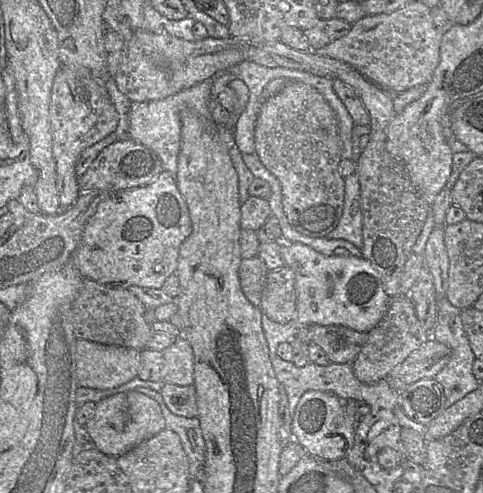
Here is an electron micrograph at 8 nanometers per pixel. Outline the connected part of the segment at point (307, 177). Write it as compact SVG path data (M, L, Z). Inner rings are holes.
M289 81L277 94L260 106L254 128L255 154L265 168L276 176L282 190L282 206L289 224L308 237L325 237L337 226L343 211L345 178L339 173L342 159L336 116L315 88Z

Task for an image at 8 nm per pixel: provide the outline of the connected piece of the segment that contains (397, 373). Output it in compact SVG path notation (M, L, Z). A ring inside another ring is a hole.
M427 340L387 376L389 386L397 391L424 378L434 378L448 363L451 350L436 340Z

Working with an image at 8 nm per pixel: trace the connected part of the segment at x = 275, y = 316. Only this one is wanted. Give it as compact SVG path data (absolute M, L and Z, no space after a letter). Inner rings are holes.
M285 265L268 272L260 307L263 314L277 323L286 324L295 318L296 298L292 268Z

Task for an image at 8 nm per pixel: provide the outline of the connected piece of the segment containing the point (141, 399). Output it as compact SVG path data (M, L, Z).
M135 390L110 396L97 403L94 416L85 424L93 447L105 455L120 457L166 428L159 404Z

